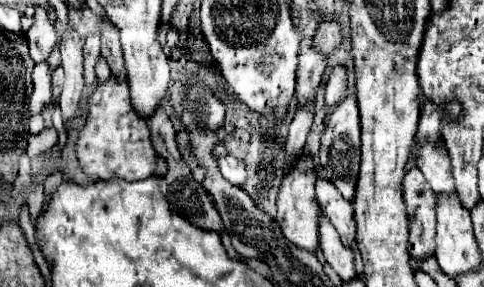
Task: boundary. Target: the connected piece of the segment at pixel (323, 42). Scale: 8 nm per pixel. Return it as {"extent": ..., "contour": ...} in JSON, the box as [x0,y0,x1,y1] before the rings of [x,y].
{"extent":[316,21,342,55],"contour":[[[328,21],[328,23],[322,23],[316,31],[316,49],[320,49],[324,55],[332,55],[340,43],[342,43],[342,37],[340,37],[340,25],[334,23],[334,21]]]}

